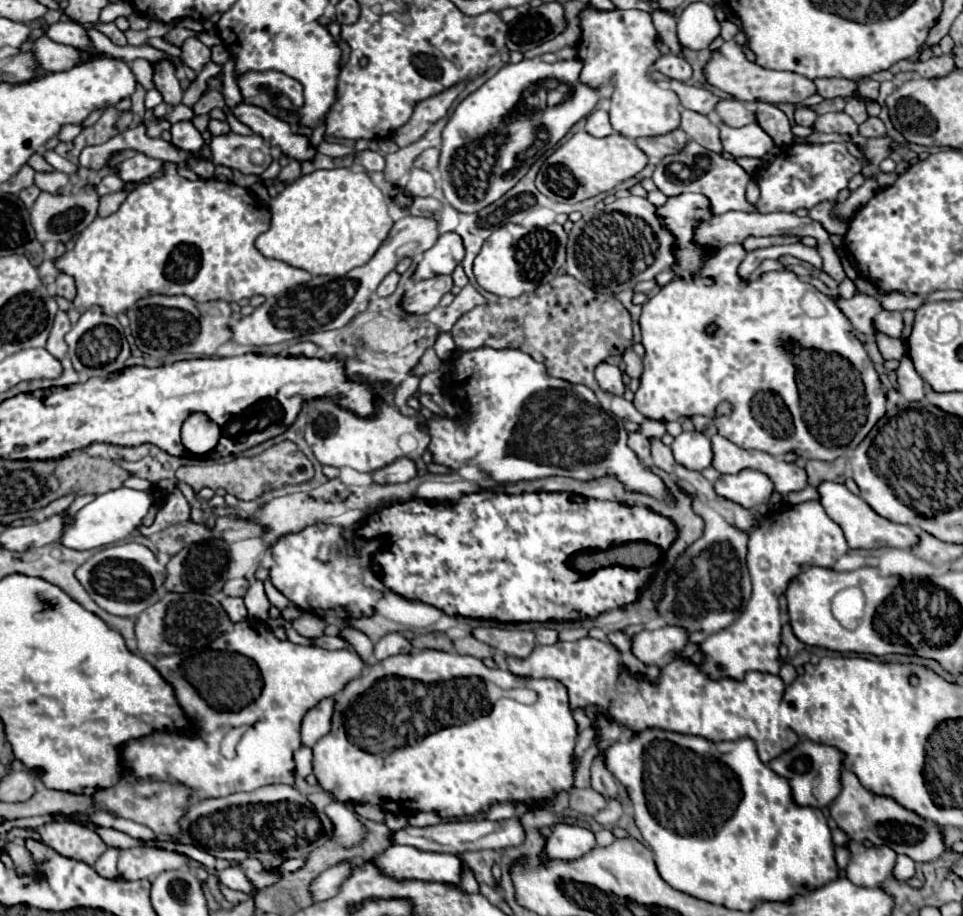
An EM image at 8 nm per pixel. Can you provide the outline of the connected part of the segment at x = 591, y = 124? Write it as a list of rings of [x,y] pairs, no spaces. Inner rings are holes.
[[[596,110],[588,116],[588,122],[586,122],[586,132],[596,136],[596,138],[604,138],[604,136],[610,136],[614,130],[610,126],[610,118],[608,118],[608,112],[606,110]]]

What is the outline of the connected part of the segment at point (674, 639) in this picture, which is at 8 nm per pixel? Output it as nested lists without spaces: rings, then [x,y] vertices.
[[[664,626],[658,630],[642,630],[630,638],[632,654],[646,666],[654,664],[664,668],[686,646],[688,634],[676,626]]]

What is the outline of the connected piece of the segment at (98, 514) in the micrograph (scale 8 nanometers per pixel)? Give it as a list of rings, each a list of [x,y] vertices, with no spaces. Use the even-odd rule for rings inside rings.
[[[116,488],[106,494],[100,494],[94,502],[86,504],[82,510],[76,512],[76,522],[66,526],[60,542],[74,550],[90,550],[100,548],[106,544],[120,542],[128,536],[132,536],[146,518],[148,510],[154,502],[154,490],[130,490],[130,488]]]

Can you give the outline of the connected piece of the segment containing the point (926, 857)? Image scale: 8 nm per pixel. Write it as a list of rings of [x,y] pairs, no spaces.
[[[842,770],[840,782],[842,782],[842,792],[830,804],[830,816],[836,820],[838,828],[850,836],[850,840],[854,842],[868,840],[874,846],[890,846],[896,854],[906,854],[914,862],[932,862],[946,850],[946,846],[942,844],[940,830],[932,826],[932,822],[902,808],[896,800],[888,796],[876,796],[868,792],[860,784],[854,772]]]

